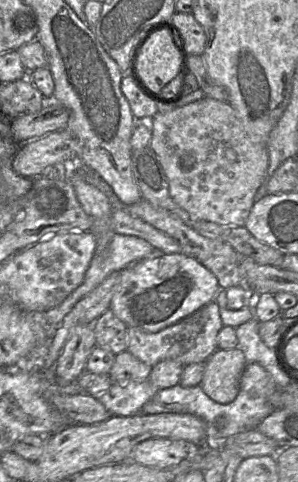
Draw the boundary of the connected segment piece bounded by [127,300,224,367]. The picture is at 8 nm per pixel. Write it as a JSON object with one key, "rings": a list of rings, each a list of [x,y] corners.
{"rings":[[[213,300],[194,314],[156,333],[136,327],[127,328],[127,351],[150,367],[162,360],[173,360],[183,366],[205,363],[218,349],[217,335],[223,326],[219,306]]]}

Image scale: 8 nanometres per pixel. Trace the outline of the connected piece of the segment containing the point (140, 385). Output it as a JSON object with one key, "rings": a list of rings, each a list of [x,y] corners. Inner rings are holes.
{"rings":[[[129,381],[128,383],[113,383],[104,393],[94,396],[111,413],[116,416],[133,416],[141,412],[145,403],[147,403],[158,391],[150,381]]]}

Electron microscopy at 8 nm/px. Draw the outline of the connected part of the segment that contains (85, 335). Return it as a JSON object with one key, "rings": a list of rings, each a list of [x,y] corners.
{"rings":[[[93,325],[77,327],[65,343],[54,372],[58,380],[71,383],[86,371],[86,361],[96,346]]]}

